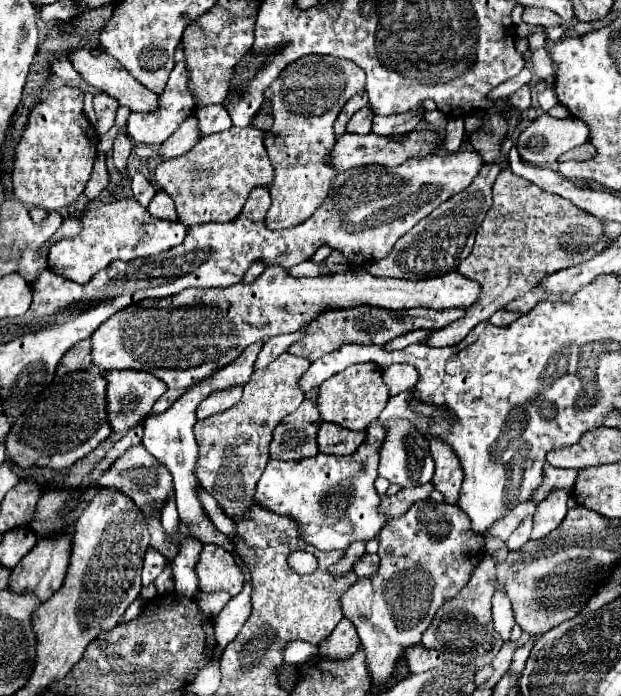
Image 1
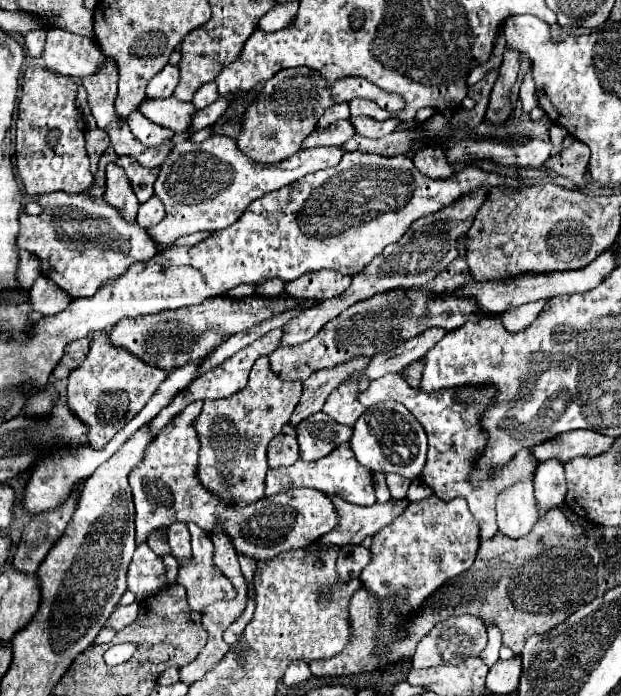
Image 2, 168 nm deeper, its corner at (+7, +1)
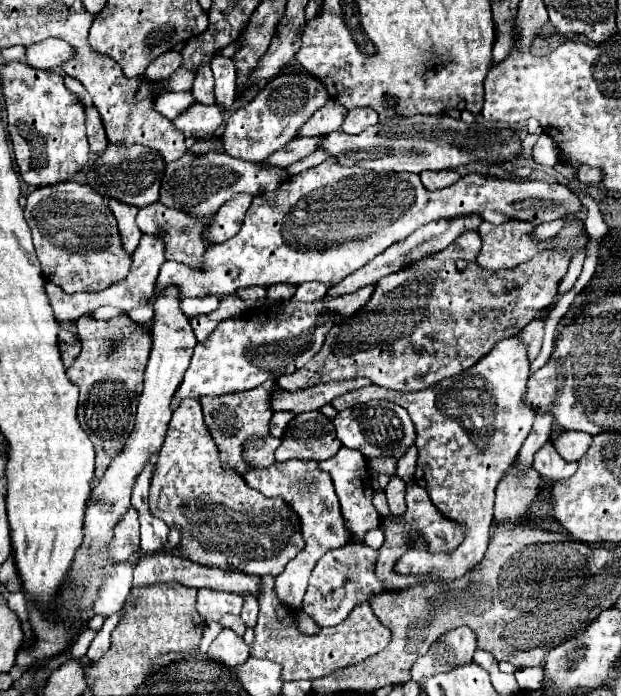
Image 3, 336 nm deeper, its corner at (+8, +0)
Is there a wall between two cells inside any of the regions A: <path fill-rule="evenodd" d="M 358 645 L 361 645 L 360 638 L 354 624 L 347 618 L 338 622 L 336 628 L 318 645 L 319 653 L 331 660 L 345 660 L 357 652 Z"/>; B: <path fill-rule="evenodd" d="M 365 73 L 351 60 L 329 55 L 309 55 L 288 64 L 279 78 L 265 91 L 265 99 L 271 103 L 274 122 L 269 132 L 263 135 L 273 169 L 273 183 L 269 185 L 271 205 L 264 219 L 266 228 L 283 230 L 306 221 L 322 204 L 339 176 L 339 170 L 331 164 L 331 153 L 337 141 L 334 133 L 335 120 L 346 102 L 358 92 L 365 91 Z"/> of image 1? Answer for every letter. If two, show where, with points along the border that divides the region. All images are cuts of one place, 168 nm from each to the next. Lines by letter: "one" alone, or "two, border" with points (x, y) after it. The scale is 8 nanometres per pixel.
A: one
B: one

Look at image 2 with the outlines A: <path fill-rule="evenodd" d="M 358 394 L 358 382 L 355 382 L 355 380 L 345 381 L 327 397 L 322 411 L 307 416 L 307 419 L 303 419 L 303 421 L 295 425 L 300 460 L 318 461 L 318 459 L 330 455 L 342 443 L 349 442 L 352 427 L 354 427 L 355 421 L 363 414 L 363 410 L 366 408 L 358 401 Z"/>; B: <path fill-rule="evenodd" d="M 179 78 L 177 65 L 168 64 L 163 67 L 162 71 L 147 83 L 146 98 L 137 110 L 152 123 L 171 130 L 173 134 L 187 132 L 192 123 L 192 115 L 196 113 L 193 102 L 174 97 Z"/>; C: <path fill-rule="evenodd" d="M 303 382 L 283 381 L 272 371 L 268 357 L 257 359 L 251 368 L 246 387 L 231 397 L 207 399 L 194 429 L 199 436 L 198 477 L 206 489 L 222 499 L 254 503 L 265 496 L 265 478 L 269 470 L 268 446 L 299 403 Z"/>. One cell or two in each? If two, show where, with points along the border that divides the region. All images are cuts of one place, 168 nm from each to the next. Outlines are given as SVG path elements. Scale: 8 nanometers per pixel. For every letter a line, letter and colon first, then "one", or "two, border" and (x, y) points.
A: two, border (322, 412), (331, 416), (337, 422), (351, 427)
B: two, border (173, 96), (159, 98), (146, 98)
C: one

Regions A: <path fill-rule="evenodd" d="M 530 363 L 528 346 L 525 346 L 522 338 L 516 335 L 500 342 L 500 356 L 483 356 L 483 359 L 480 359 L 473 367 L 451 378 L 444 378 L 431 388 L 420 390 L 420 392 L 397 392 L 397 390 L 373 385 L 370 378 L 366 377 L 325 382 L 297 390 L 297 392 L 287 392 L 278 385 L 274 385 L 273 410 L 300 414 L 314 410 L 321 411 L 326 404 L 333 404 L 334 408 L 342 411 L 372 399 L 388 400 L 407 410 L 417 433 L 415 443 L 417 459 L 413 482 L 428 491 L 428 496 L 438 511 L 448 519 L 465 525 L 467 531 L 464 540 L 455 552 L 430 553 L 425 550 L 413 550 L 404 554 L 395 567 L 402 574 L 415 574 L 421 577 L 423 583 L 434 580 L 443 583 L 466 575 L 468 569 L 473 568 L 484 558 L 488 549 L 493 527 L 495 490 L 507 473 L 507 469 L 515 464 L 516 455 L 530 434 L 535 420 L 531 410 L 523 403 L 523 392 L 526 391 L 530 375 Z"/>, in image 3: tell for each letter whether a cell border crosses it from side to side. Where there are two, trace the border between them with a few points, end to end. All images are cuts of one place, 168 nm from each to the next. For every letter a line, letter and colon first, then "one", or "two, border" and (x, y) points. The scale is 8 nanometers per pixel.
A: two, border (372, 385), (365, 385), (347, 391), (344, 394), (338, 395), (330, 403)

